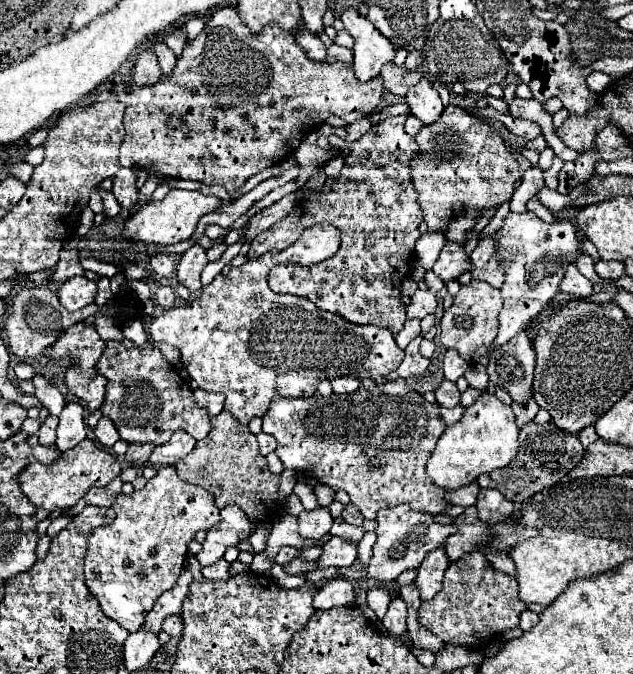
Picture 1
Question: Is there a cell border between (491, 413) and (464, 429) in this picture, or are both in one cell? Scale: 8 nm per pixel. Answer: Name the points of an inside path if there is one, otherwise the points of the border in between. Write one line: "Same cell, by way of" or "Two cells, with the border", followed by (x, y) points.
Same cell, by way of (465, 429)

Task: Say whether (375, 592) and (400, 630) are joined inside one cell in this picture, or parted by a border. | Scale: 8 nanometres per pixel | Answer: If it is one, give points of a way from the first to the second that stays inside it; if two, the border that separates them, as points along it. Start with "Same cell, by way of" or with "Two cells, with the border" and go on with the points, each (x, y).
Two cells, with the border (381, 620), (384, 618), (384, 615), (386, 615), (388, 607), (390, 606), (392, 599), (394, 598), (394, 595)

